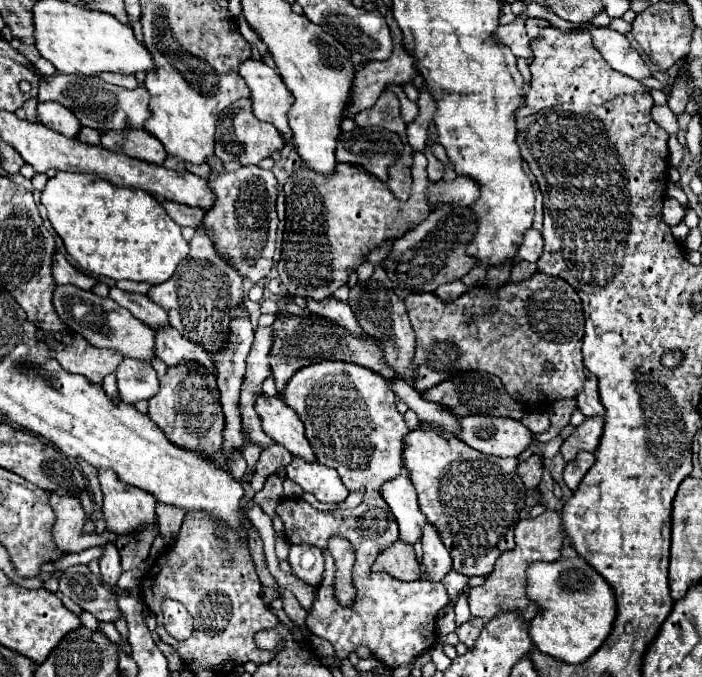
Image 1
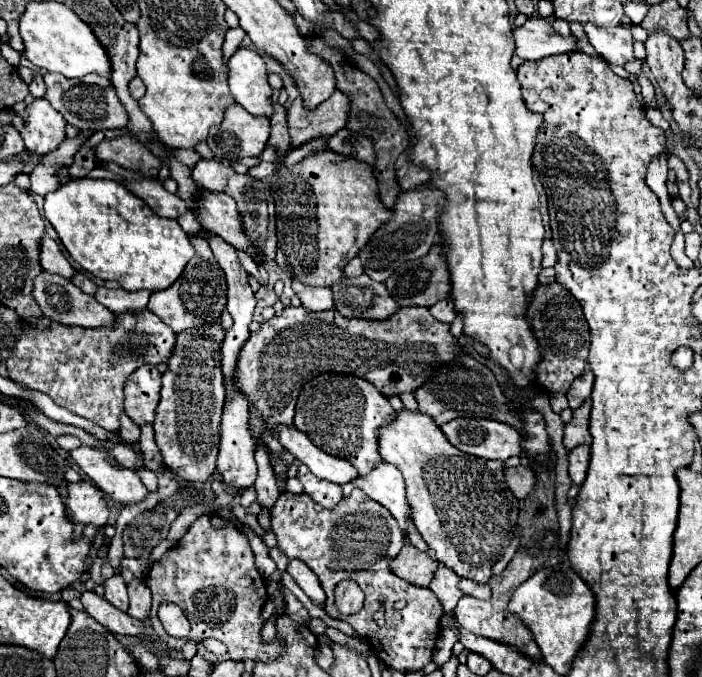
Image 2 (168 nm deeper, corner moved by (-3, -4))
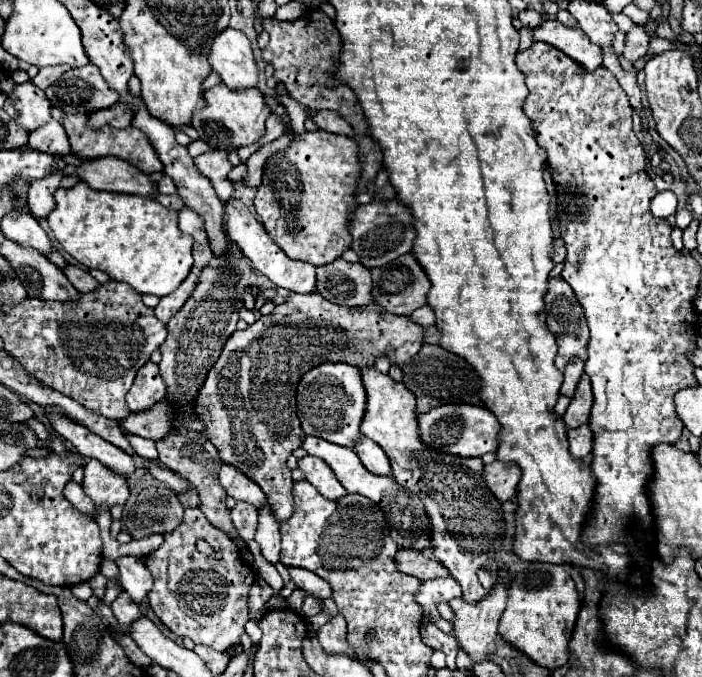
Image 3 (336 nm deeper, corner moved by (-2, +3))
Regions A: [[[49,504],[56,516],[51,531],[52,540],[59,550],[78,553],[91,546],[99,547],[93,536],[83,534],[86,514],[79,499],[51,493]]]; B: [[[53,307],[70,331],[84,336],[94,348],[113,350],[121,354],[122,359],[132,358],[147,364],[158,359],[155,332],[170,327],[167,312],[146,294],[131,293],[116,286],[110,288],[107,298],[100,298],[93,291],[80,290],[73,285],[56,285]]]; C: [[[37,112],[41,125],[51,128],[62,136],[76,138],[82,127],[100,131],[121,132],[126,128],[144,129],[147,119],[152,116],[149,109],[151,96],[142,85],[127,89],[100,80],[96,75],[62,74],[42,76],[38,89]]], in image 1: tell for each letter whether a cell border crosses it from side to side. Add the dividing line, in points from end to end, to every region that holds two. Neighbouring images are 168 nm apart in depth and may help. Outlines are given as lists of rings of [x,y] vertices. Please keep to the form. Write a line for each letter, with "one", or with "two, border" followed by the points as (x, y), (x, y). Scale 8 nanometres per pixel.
A: one
B: two, border (107, 297), (125, 307), (155, 331)
C: two, border (40, 101), (52, 100), (62, 103), (82, 126)

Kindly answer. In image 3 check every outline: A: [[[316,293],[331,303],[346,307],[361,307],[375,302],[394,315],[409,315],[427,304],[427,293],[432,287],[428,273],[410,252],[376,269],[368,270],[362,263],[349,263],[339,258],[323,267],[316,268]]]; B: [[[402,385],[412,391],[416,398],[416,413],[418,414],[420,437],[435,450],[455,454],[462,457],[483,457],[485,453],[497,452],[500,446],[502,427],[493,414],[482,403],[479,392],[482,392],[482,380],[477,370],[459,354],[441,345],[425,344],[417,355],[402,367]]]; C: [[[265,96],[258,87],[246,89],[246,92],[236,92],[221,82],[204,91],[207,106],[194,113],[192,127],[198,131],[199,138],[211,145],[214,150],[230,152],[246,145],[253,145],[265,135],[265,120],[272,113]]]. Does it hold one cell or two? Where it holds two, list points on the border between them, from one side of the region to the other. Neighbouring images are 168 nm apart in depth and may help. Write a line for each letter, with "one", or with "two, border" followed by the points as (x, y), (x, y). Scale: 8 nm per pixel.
A: two, border (370, 270), (372, 280), (371, 294), (374, 301)
B: two, border (483, 406), (468, 403), (441, 404), (427, 412), (418, 414)
C: one

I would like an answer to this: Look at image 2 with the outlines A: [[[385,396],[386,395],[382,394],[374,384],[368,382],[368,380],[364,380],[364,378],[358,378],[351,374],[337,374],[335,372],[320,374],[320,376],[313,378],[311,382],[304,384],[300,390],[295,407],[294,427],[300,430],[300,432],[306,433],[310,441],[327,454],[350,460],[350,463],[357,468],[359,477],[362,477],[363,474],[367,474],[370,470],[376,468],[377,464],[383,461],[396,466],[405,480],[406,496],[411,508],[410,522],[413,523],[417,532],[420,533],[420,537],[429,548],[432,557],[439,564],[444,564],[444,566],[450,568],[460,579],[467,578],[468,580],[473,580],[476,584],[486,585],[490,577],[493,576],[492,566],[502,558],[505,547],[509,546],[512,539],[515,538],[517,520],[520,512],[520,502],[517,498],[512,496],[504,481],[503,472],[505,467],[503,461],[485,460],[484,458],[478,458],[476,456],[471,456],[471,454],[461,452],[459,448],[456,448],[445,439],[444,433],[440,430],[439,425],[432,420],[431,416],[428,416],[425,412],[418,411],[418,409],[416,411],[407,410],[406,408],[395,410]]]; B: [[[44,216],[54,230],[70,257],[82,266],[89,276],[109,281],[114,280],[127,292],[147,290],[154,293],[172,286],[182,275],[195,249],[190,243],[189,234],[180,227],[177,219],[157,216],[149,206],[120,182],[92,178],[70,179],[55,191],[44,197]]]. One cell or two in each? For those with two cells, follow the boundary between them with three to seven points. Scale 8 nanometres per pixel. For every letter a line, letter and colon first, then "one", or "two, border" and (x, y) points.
A: two, border (395, 410), (391, 420), (378, 432), (377, 436), (377, 451), (383, 460)
B: one

